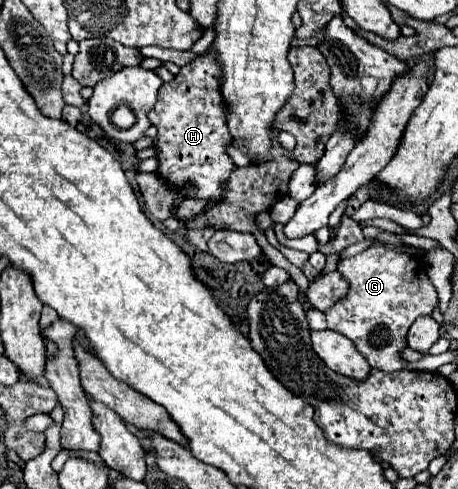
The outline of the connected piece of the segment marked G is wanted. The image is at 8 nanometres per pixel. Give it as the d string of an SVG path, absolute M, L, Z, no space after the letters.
M369 246L357 256L347 258L347 262L339 260L337 270L347 278L349 290L325 310L327 328L353 340L371 368L383 372L403 370L401 352L407 348L411 324L419 314L431 314L437 304L437 292L423 270L423 262L383 246Z

